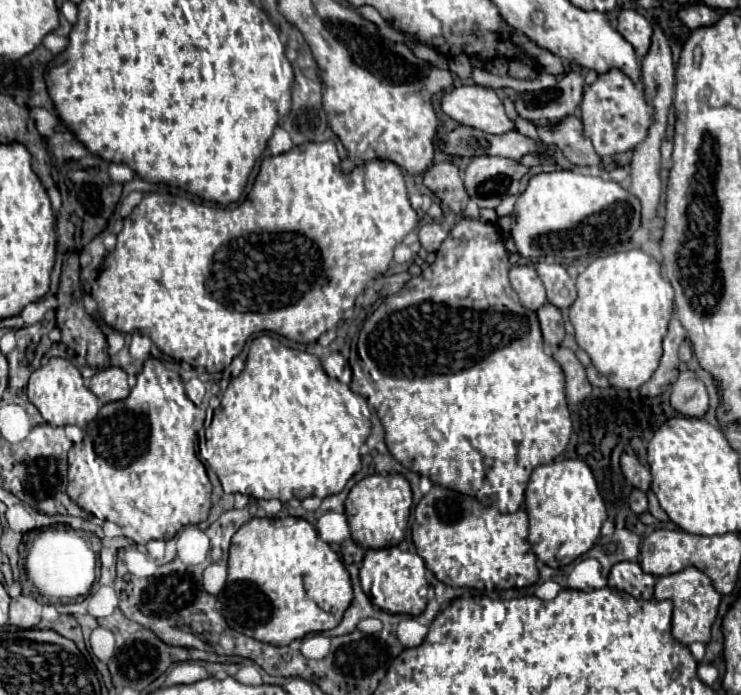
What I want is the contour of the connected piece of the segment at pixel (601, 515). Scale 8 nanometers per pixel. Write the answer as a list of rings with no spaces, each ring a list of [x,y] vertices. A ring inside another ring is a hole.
[[[560,460],[538,466],[526,488],[526,512],[530,520],[528,542],[538,560],[560,568],[586,554],[606,520],[606,506],[590,468],[582,460]]]

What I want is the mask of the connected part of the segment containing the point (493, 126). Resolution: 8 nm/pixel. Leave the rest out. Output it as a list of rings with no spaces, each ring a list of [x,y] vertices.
[[[460,86],[444,92],[440,102],[442,112],[458,124],[484,130],[488,134],[504,134],[514,130],[514,124],[504,114],[504,104],[492,88]]]

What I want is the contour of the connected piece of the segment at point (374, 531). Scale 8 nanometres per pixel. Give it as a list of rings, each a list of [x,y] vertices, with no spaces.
[[[402,474],[366,476],[348,494],[344,514],[352,532],[352,540],[362,548],[390,548],[404,540],[412,506],[412,490]]]

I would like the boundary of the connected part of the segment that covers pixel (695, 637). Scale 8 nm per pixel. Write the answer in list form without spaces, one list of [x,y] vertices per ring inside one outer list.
[[[688,566],[676,574],[660,576],[656,586],[654,586],[654,598],[656,600],[672,600],[674,604],[674,614],[672,614],[672,636],[688,646],[692,642],[710,642],[710,626],[716,618],[718,604],[720,604],[720,594],[714,590],[712,580],[700,572],[694,566]]]

